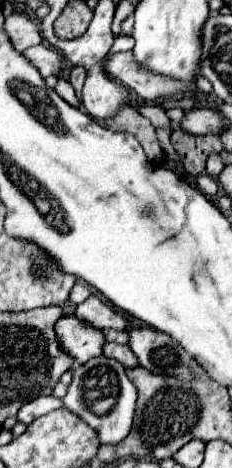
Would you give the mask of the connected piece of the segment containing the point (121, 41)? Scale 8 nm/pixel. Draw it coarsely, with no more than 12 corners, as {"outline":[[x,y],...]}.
{"outline":[[114,36],[110,52],[132,50],[134,40],[130,36]]}

